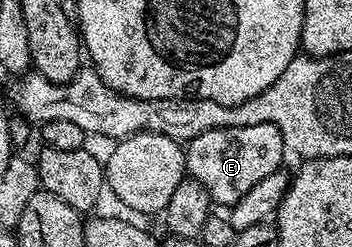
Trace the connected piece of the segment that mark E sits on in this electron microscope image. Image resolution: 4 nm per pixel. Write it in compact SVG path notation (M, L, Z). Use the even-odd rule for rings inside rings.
M255 123L255 127L233 127L205 131L203 135L195 135L185 146L185 171L192 180L200 183L207 191L210 202L214 206L225 205L232 207L255 187L267 175L278 172L282 168L281 160L287 157L287 150L283 143L283 135L279 135L279 127L271 123Z

